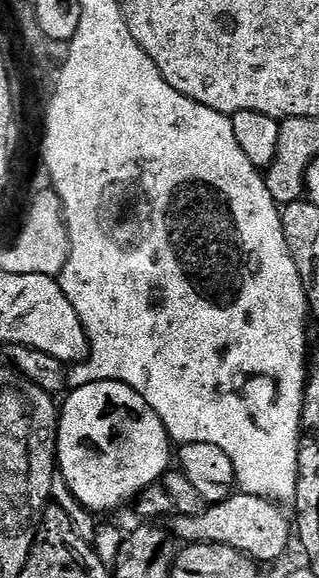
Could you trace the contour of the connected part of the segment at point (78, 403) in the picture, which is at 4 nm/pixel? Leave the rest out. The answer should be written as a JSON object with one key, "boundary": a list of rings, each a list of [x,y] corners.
{"boundary":[[[99,381],[72,388],[63,402],[57,420],[57,466],[60,476],[65,477],[67,489],[88,511],[117,511],[124,503],[132,504],[143,489],[158,482],[170,470],[169,434],[151,405],[135,389],[115,381]]]}

